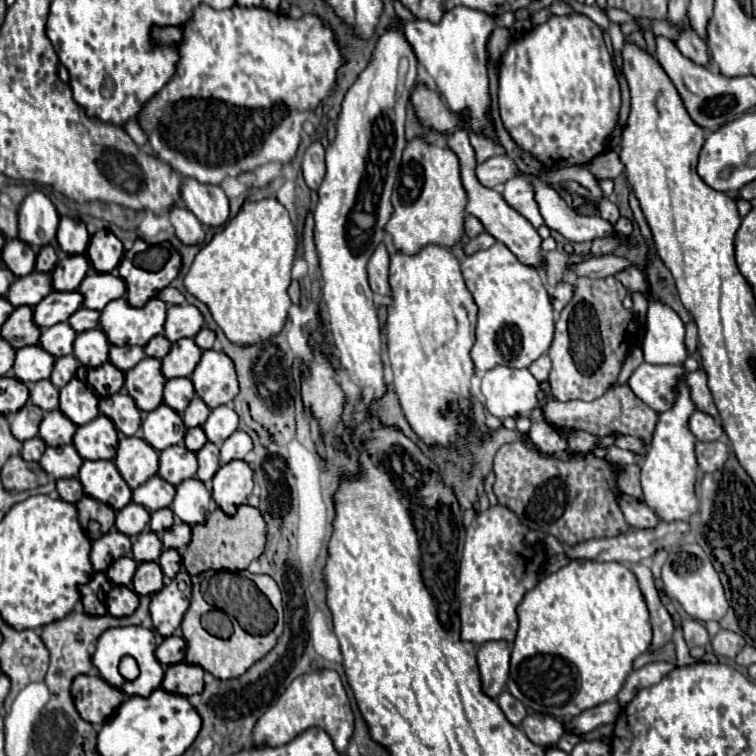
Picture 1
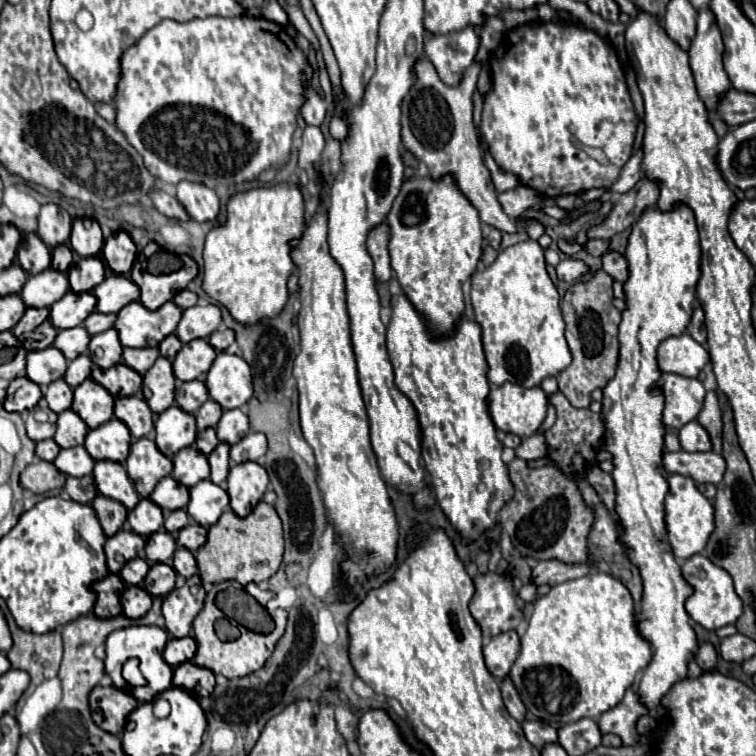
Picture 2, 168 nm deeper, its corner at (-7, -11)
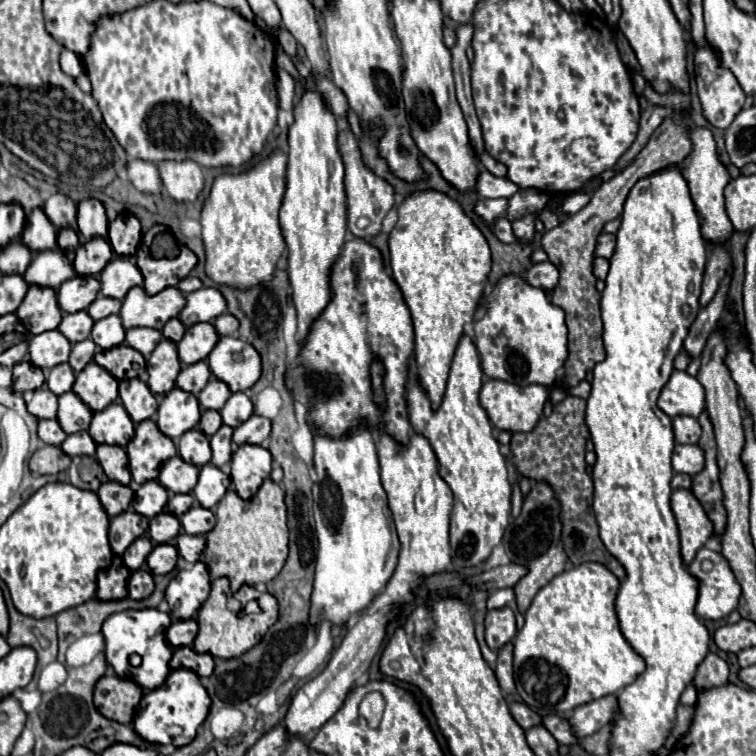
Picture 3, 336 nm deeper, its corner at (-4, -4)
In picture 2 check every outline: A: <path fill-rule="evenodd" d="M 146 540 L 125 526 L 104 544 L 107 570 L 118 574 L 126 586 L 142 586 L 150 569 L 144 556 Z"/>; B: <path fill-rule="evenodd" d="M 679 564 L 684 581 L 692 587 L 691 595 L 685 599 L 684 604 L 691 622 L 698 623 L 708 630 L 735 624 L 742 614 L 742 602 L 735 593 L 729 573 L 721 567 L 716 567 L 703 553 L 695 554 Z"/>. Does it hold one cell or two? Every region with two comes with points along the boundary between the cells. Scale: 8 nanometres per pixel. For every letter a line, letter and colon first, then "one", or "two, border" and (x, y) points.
A: two, border (144, 557), (135, 557), (128, 561), (118, 571), (118, 574)
B: one

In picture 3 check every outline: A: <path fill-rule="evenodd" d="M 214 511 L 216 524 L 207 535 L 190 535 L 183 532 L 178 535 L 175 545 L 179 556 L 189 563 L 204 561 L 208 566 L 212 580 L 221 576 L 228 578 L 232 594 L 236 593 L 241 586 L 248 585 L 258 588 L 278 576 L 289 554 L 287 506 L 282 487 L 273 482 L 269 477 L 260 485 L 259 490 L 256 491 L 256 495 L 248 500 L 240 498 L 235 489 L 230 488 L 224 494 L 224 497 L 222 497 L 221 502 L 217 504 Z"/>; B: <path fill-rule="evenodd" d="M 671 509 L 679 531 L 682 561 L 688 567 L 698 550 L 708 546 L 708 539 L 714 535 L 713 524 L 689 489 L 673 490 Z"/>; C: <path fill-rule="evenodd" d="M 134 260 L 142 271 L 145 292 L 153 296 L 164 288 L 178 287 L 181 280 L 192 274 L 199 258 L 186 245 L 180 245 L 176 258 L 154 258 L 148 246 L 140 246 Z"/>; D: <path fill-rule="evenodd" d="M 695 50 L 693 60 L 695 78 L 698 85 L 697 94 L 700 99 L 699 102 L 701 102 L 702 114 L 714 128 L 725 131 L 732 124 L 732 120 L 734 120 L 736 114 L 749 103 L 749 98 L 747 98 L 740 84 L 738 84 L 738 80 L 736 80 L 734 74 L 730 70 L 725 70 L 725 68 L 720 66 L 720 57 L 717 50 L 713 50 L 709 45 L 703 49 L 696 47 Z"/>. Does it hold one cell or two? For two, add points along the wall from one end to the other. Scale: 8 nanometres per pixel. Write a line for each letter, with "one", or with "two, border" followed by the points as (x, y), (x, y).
A: two, border (205, 535), (205, 547), (200, 557), (201, 560)
B: one
C: one
D: one

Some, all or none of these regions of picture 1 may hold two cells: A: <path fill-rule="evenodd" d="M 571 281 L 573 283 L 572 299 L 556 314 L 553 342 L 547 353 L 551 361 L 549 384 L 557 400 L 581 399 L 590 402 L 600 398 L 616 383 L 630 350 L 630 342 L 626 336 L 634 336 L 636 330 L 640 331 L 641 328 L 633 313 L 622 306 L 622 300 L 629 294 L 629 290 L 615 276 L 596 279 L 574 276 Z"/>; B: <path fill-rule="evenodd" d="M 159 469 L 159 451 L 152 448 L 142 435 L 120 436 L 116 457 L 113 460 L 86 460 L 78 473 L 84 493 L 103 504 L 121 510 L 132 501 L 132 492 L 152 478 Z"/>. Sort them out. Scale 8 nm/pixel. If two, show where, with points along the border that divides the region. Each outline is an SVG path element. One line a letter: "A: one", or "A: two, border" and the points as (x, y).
A: one
B: two, border (113, 460), (119, 474), (132, 490)

